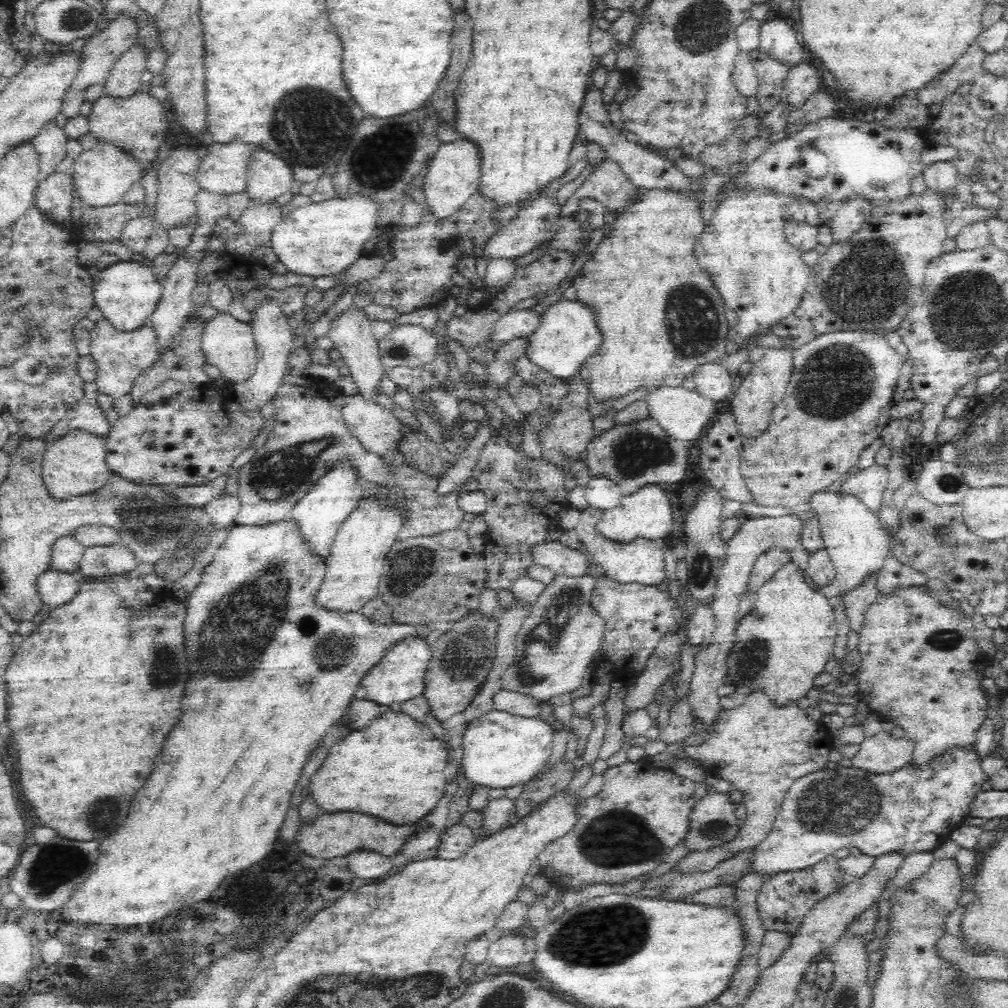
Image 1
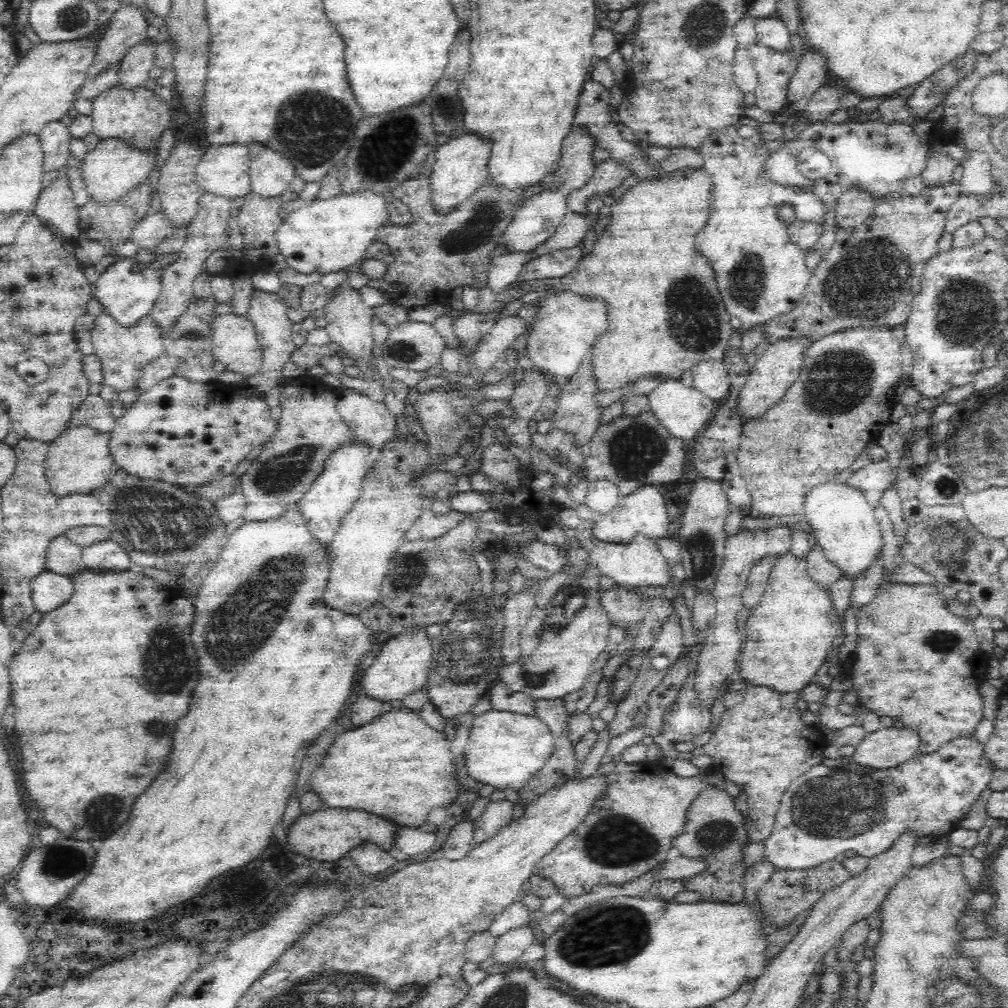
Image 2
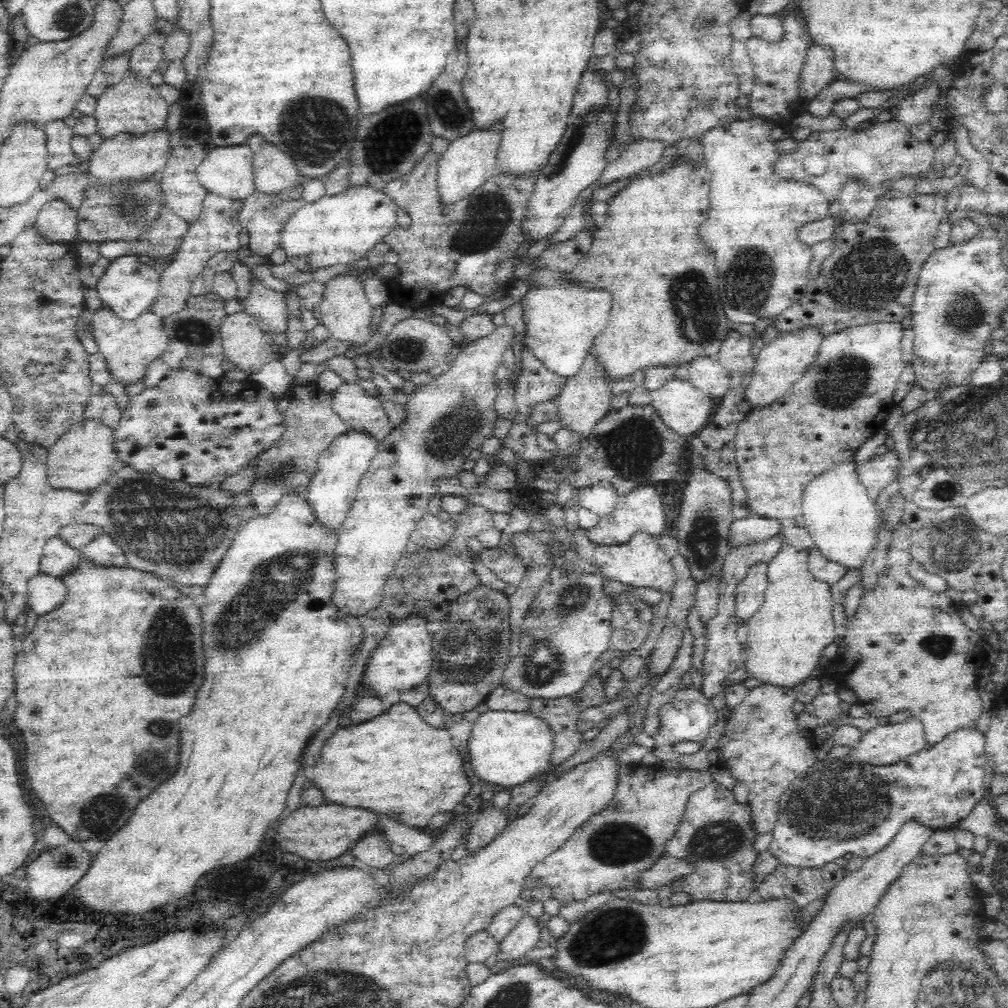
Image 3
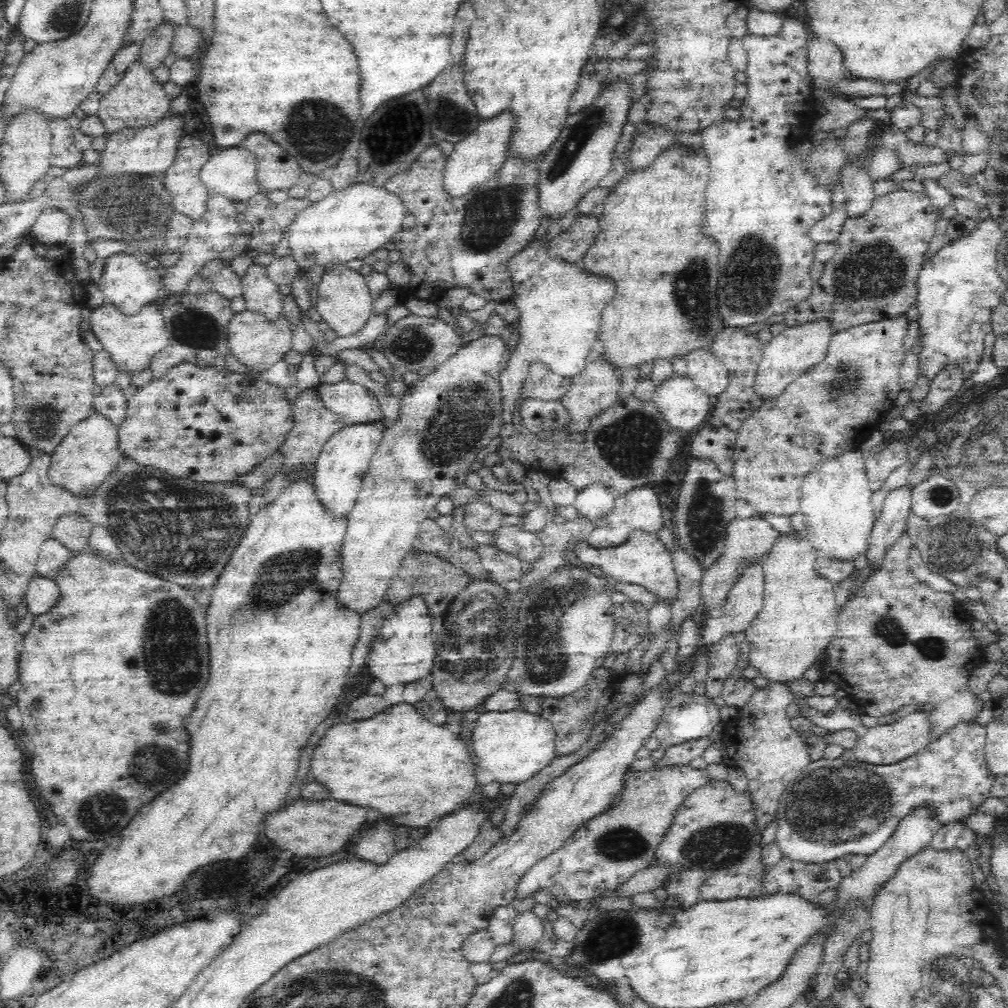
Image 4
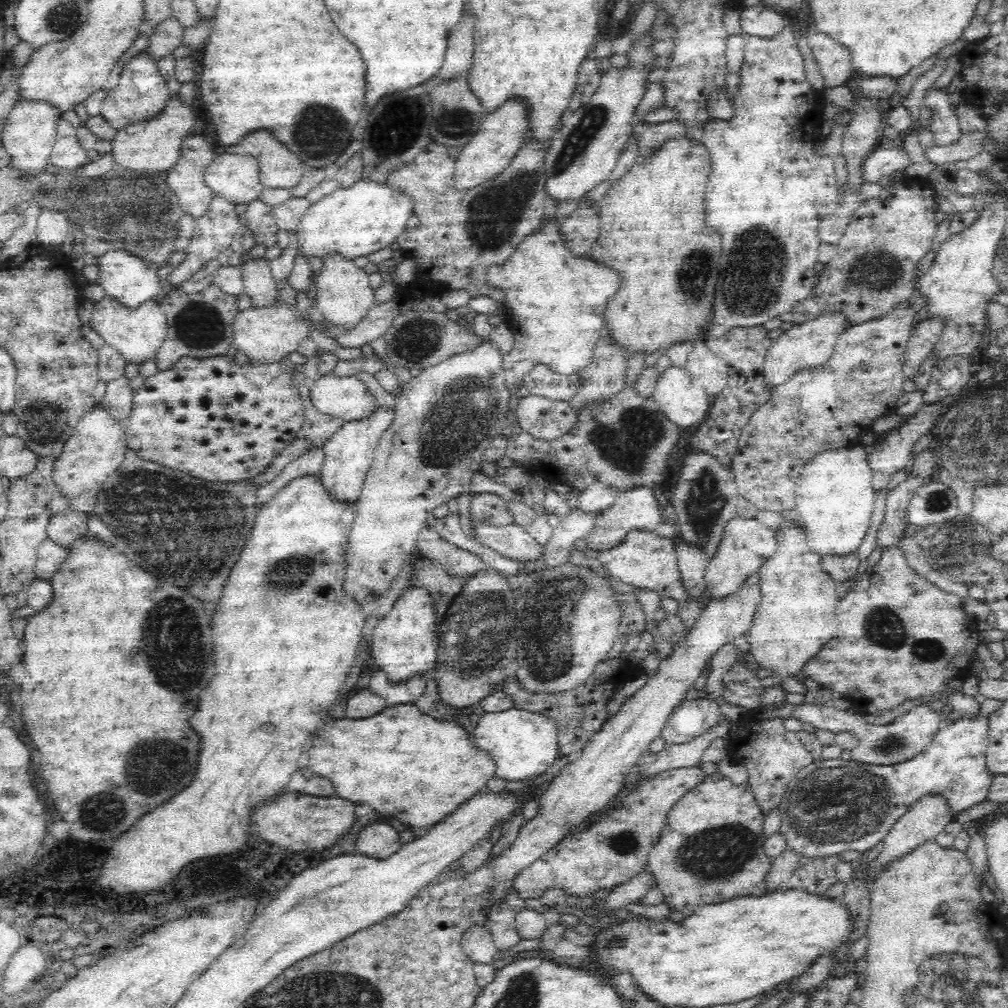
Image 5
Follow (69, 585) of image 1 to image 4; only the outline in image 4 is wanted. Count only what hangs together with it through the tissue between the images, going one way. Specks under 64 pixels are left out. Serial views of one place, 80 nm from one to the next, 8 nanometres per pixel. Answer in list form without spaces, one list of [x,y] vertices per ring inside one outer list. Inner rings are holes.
[[[37,576],[28,581],[25,604],[27,610],[35,616],[48,612],[52,606],[56,606],[60,598],[60,585],[54,579]]]

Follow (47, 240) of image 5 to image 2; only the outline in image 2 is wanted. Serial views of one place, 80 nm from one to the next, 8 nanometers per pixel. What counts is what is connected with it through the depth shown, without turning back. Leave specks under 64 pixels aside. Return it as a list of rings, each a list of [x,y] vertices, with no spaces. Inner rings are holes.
[[[59,174],[50,186],[41,188],[33,211],[57,236],[73,239],[82,235],[79,230],[79,206],[73,201],[66,174]]]

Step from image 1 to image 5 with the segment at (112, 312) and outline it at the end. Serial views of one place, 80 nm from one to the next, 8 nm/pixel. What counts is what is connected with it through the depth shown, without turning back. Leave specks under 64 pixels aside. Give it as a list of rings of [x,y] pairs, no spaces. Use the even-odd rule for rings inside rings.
[[[113,248],[106,252],[106,254],[98,254],[98,282],[105,290],[105,294],[119,302],[124,308],[128,310],[136,310],[152,300],[154,296],[158,296],[158,292],[162,290],[160,286],[160,274],[153,270],[149,262],[131,255],[128,251],[120,248]]]

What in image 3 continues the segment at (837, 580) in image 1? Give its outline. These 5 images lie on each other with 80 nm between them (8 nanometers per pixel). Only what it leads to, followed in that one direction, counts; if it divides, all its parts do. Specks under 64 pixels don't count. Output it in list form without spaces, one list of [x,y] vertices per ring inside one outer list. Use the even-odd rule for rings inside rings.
[[[855,460],[814,478],[803,495],[802,515],[814,546],[830,563],[848,569],[860,570],[868,554],[878,544],[879,514],[876,504],[856,479]]]

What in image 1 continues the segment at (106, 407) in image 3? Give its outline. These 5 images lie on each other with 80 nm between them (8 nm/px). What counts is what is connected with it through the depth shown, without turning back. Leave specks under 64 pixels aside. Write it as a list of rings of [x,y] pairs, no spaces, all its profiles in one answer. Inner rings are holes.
[[[84,397],[56,423],[56,426],[50,430],[50,434],[44,434],[40,440],[46,444],[52,443],[74,430],[107,437],[110,429],[111,426],[104,412],[98,407],[96,399]]]

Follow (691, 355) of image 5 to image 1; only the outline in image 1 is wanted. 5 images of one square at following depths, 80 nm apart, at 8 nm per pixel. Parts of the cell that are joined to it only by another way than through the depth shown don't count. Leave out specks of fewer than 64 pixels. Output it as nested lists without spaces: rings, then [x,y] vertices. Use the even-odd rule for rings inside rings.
[[[709,362],[698,366],[692,374],[695,391],[715,402],[729,399],[737,383],[725,365]]]

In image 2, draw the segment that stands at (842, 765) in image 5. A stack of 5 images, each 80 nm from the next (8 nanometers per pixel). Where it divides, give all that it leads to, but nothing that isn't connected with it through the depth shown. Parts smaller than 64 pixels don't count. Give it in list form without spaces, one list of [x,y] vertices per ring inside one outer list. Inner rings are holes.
[[[975,737],[952,740],[932,754],[917,754],[912,760],[888,770],[874,770],[853,761],[835,767],[814,766],[792,780],[785,790],[772,832],[764,842],[761,862],[778,870],[804,870],[847,850],[872,858],[890,850],[908,832],[913,834],[916,847],[928,846],[960,827],[982,790],[989,786],[992,773],[984,756],[984,746]]]

